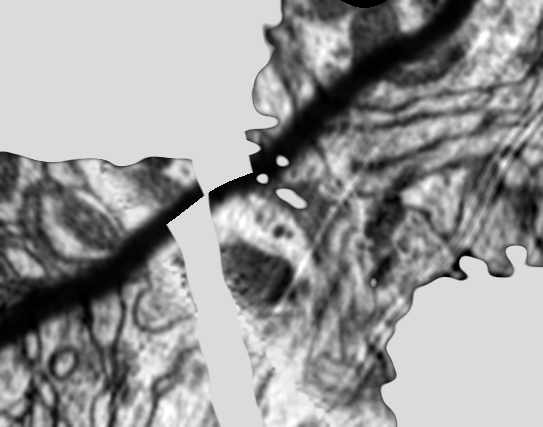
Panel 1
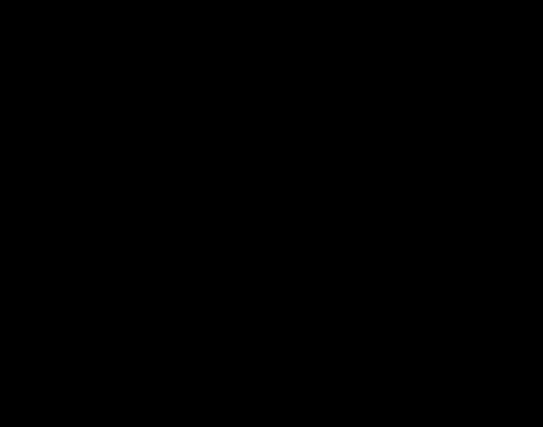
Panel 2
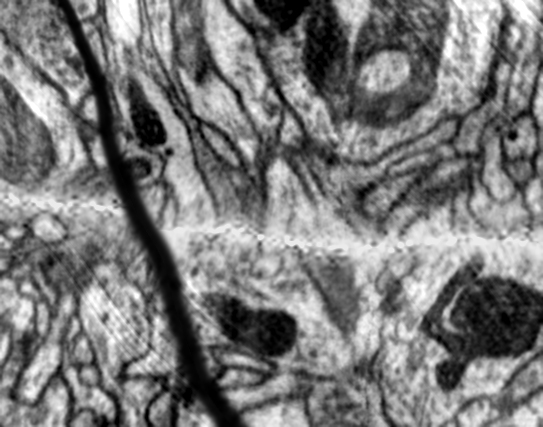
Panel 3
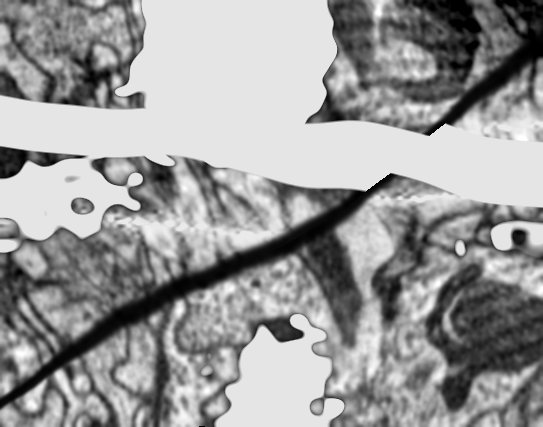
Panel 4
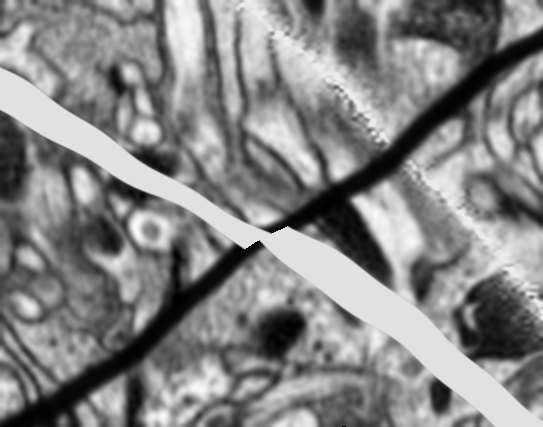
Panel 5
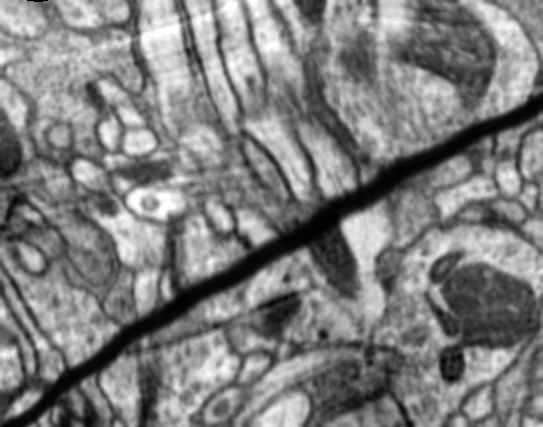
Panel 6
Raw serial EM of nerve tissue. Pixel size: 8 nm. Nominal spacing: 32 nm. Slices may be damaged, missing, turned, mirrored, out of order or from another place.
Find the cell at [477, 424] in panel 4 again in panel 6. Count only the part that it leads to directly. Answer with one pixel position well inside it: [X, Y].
[481, 406]

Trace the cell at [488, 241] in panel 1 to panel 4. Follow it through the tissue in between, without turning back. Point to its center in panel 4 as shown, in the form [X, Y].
[466, 335]

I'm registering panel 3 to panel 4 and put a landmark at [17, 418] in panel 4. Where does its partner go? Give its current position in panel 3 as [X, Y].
[15, 412]

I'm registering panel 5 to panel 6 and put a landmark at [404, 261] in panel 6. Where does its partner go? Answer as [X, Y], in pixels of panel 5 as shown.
[444, 278]

